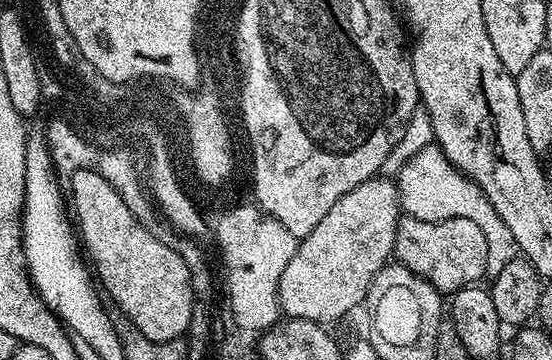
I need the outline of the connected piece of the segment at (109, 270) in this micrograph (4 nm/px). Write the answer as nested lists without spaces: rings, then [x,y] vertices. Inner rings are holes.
[[[79,169],[76,174],[71,176],[70,185],[72,185],[70,205],[74,210],[78,237],[82,242],[83,252],[94,270],[94,277],[99,288],[105,294],[108,292],[112,296],[111,304],[115,308],[121,309],[130,319],[130,323],[134,323],[134,327],[138,327],[138,331],[142,331],[142,335],[146,335],[146,339],[174,341],[183,338],[187,334],[188,324],[192,318],[194,298],[190,271],[186,267],[182,255],[178,255],[178,251],[170,251],[170,247],[166,247],[166,243],[162,243],[157,237],[150,235],[150,231],[146,227],[142,227],[142,223],[138,223],[138,219],[134,219],[134,215],[130,215],[130,207],[126,207],[120,192],[102,175],[89,169]]]

